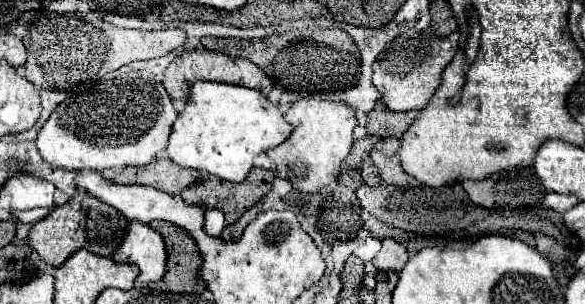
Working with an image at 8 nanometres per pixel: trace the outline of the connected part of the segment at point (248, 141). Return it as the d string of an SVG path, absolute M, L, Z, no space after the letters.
M195 82L185 108L171 128L165 158L183 168L193 168L203 176L241 182L249 174L253 158L285 142L291 130L279 108L269 104L259 90L221 82Z

